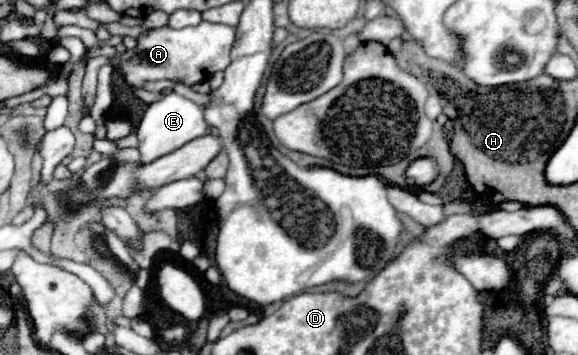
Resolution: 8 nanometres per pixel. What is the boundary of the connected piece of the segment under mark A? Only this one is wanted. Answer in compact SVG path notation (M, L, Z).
M202 21L196 27L184 27L184 29L172 29L164 25L164 27L142 33L136 39L136 47L130 51L118 53L116 59L106 57L106 55L92 57L86 65L86 75L82 82L82 113L89 115L94 105L97 89L95 88L96 75L102 65L118 67L126 83L138 89L142 89L144 83L148 81L162 81L162 79L184 83L184 85L194 85L194 83L206 81L212 73L224 71L230 65L230 49L232 49L234 37L236 37L236 29L228 25L220 25L220 23Z

